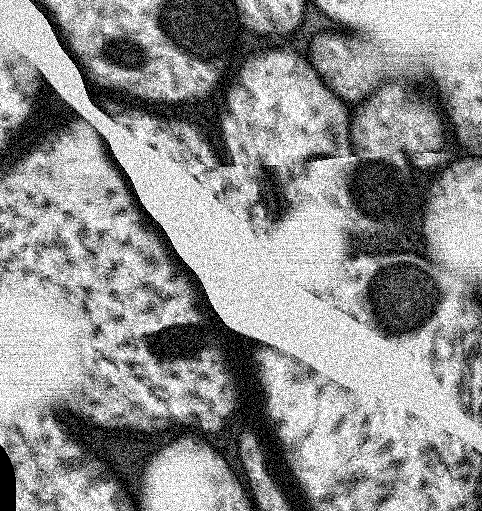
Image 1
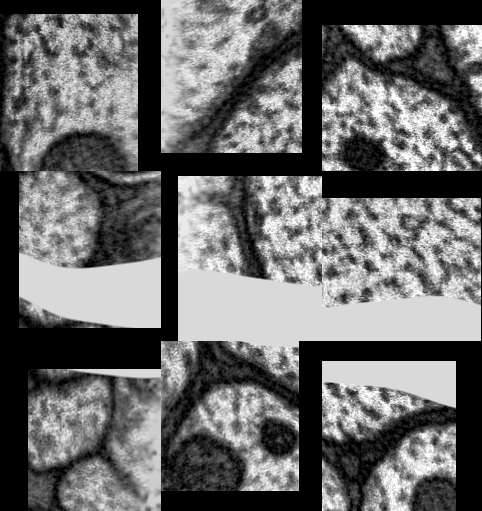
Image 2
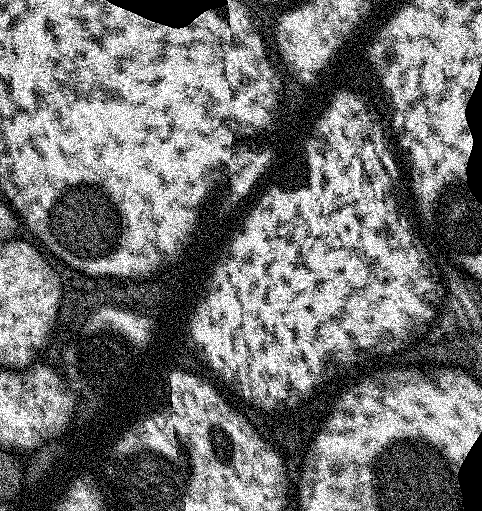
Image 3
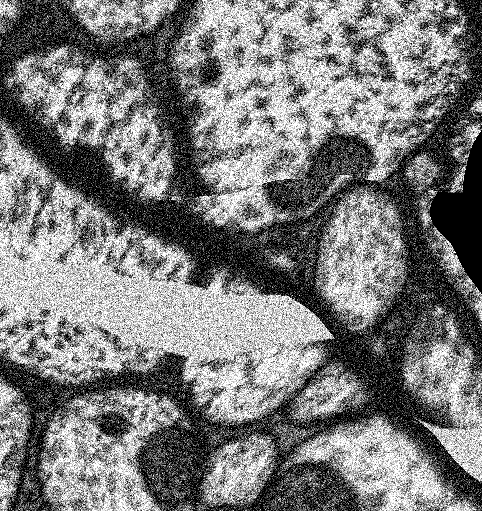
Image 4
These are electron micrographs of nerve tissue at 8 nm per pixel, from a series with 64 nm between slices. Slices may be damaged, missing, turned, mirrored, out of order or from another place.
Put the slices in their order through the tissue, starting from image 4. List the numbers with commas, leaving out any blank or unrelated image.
4, 1, 2, 3

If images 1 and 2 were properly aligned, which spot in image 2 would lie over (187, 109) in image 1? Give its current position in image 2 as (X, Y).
(229, 369)

